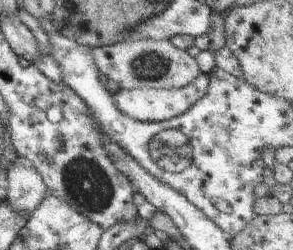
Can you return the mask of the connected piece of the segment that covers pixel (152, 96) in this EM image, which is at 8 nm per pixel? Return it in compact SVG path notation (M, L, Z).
M200 73L196 80L181 89L134 88L120 89L112 96L120 112L140 122L170 120L188 112L206 94L209 76Z

